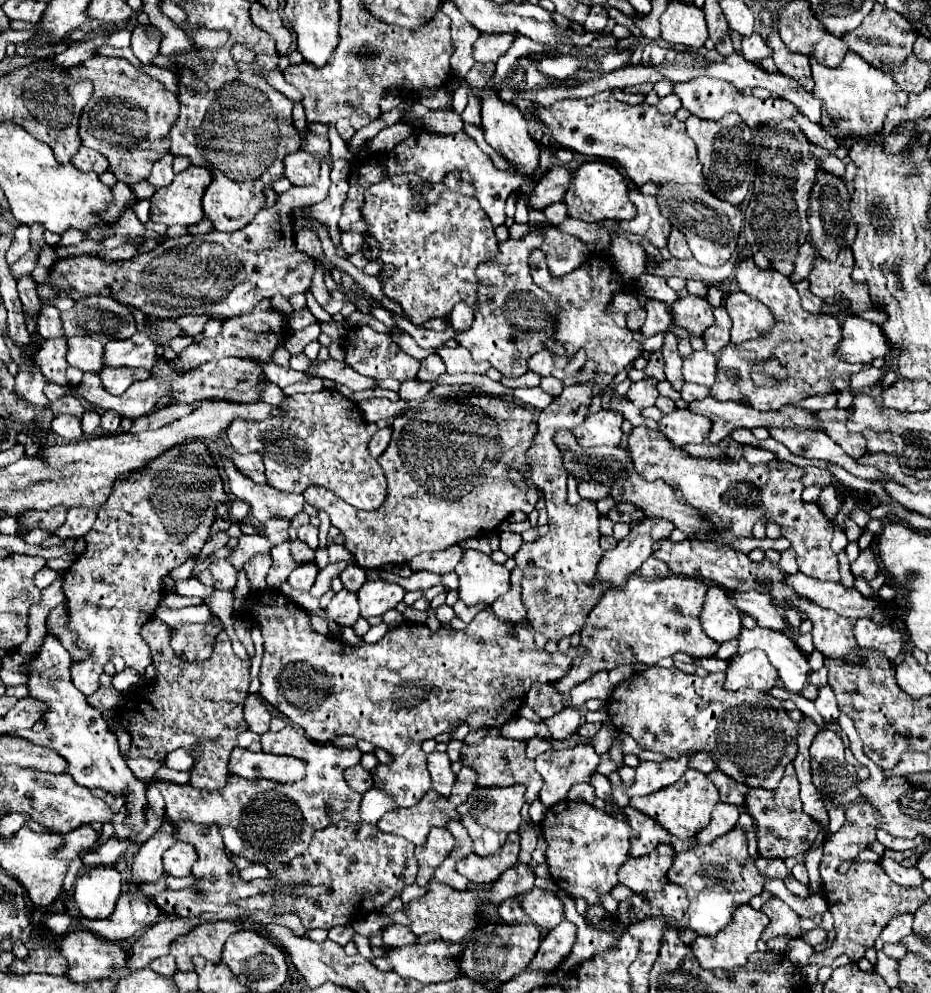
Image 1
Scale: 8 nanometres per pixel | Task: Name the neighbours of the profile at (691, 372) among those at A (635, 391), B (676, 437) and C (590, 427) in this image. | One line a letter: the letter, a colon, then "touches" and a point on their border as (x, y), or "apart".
A: apart
B: apart
C: apart

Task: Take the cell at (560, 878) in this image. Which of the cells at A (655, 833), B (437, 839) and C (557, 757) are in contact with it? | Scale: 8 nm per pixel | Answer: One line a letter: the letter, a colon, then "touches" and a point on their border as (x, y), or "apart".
A: touches (630, 832)
B: apart
C: touches (557, 802)

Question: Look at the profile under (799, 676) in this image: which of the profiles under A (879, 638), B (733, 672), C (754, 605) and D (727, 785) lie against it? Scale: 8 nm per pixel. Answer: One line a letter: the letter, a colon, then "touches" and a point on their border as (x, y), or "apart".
A: apart
B: touches (767, 657)
C: touches (770, 629)
D: apart

